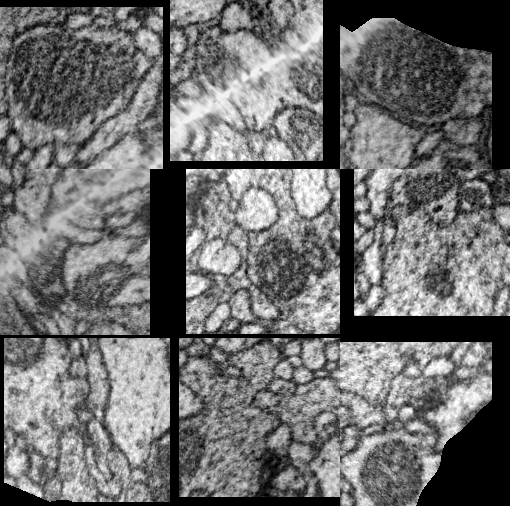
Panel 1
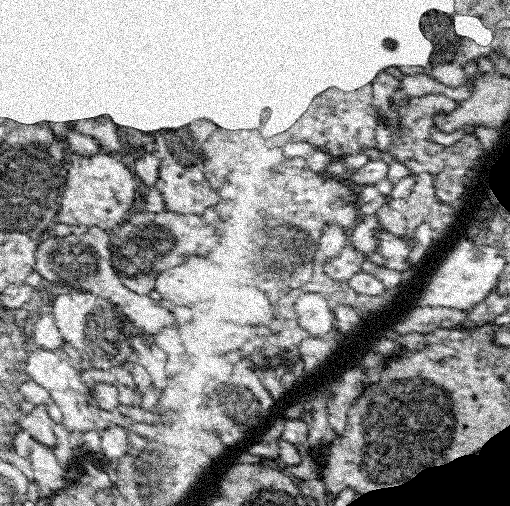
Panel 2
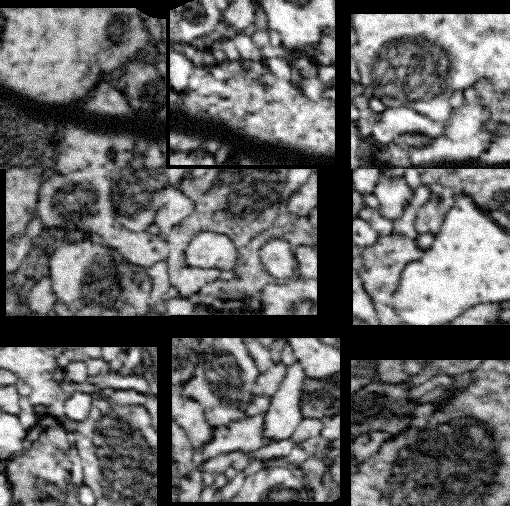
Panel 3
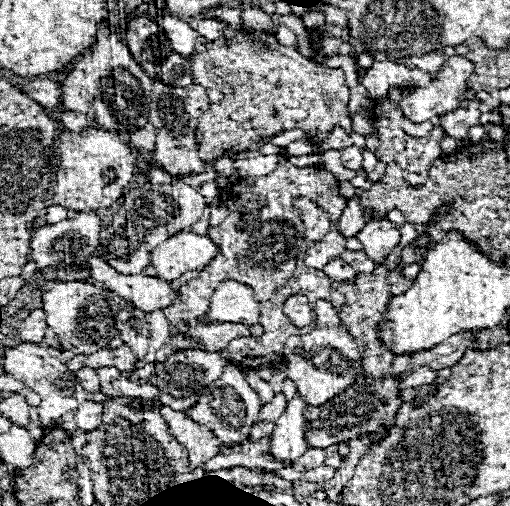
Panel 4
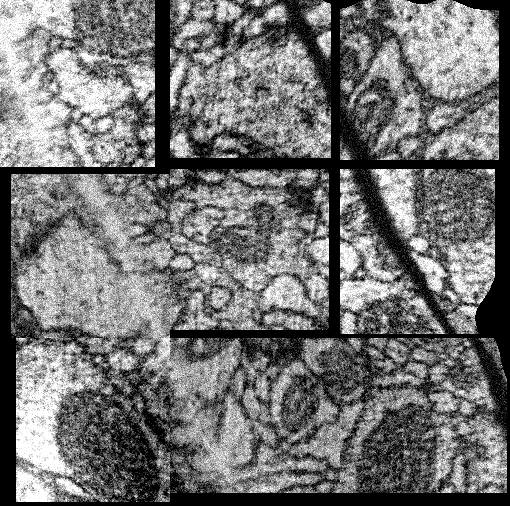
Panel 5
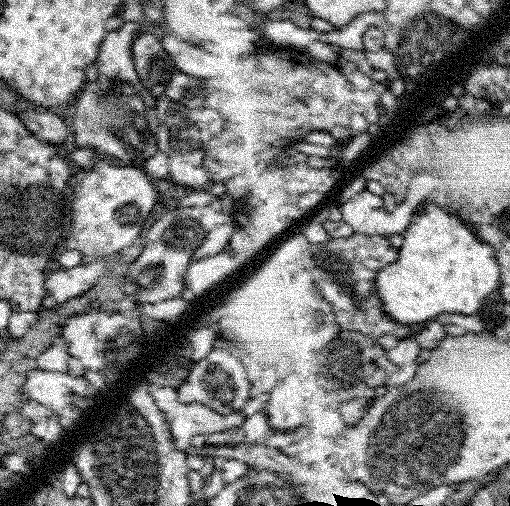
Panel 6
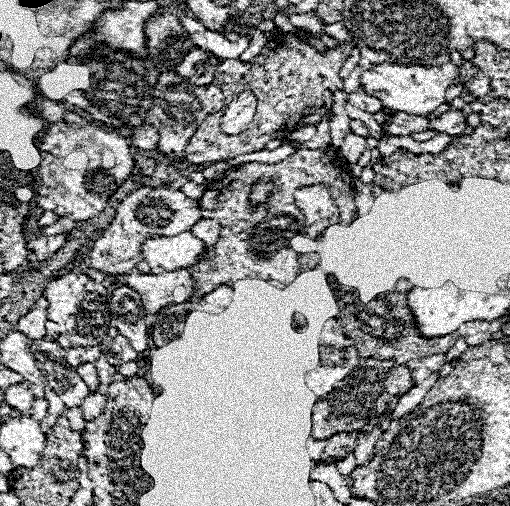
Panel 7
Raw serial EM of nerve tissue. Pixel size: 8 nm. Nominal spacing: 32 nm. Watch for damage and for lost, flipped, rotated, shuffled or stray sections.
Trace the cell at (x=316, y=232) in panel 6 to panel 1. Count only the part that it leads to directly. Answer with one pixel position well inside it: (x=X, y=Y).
(x=215, y=320)

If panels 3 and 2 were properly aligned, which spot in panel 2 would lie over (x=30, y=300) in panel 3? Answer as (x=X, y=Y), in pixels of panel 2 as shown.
(x=34, y=333)

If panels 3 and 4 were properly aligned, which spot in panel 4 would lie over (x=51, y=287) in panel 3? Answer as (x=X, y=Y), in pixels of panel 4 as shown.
(x=44, y=319)

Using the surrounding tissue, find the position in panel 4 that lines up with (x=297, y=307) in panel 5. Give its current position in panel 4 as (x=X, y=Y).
(x=217, y=320)

